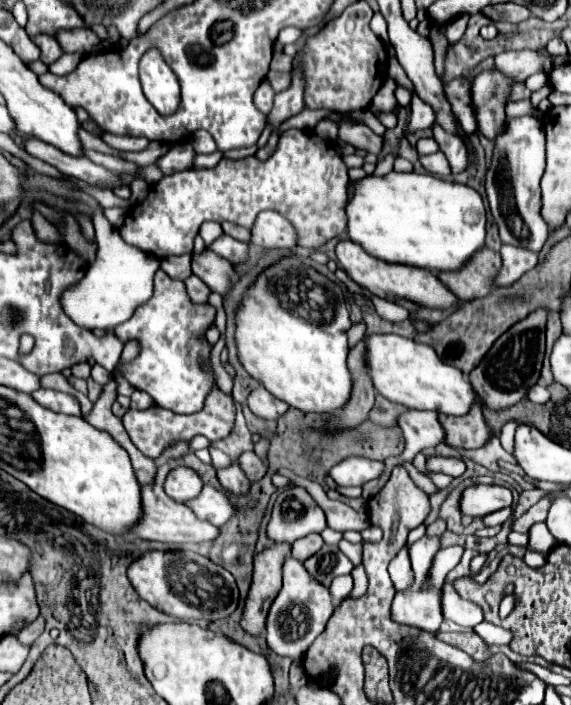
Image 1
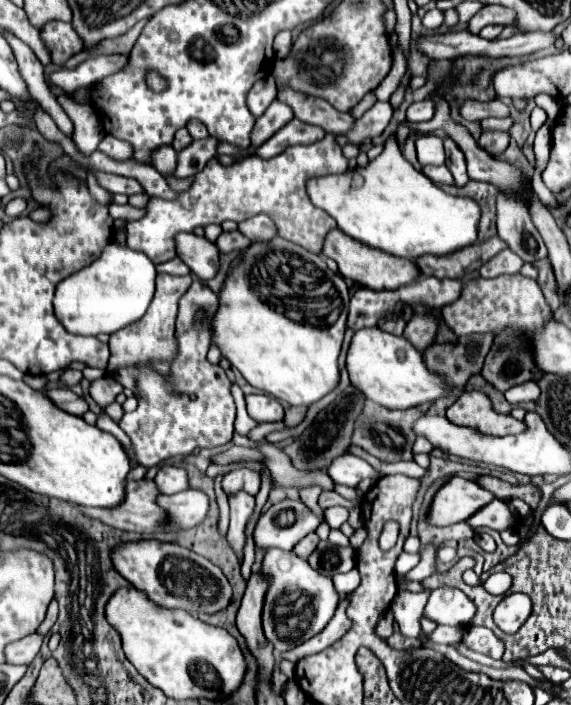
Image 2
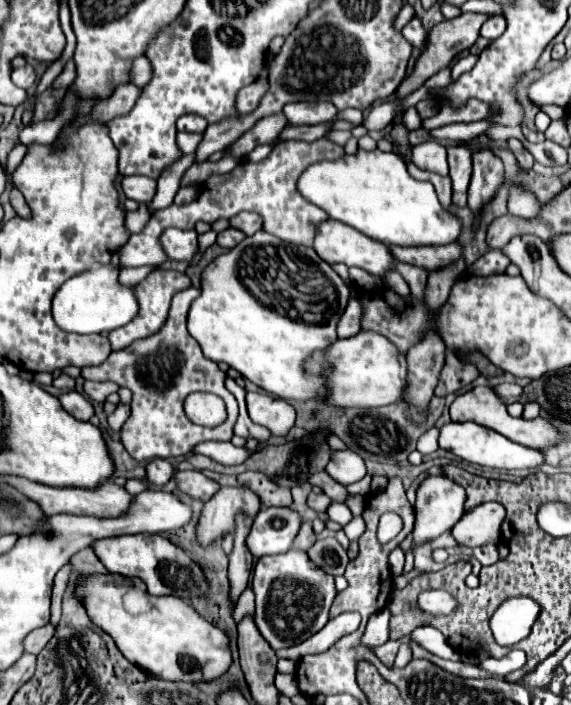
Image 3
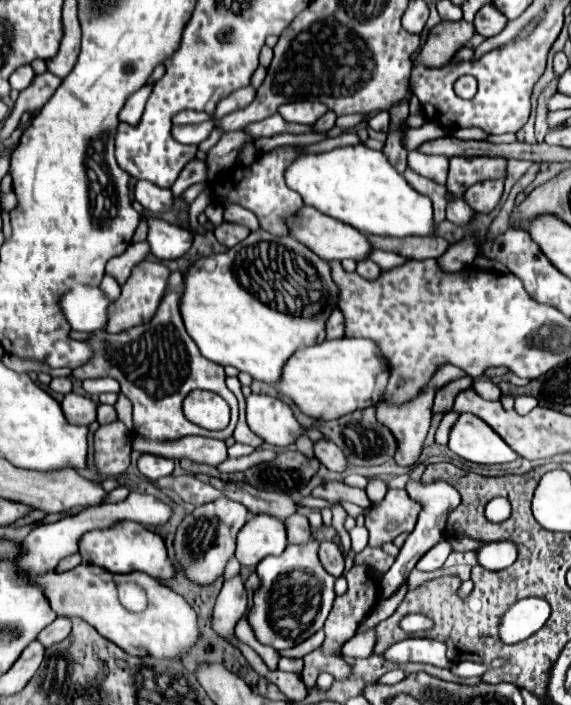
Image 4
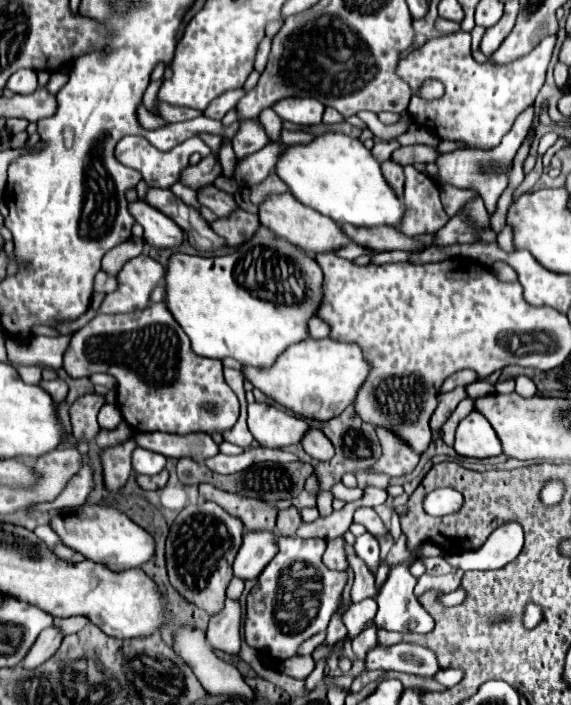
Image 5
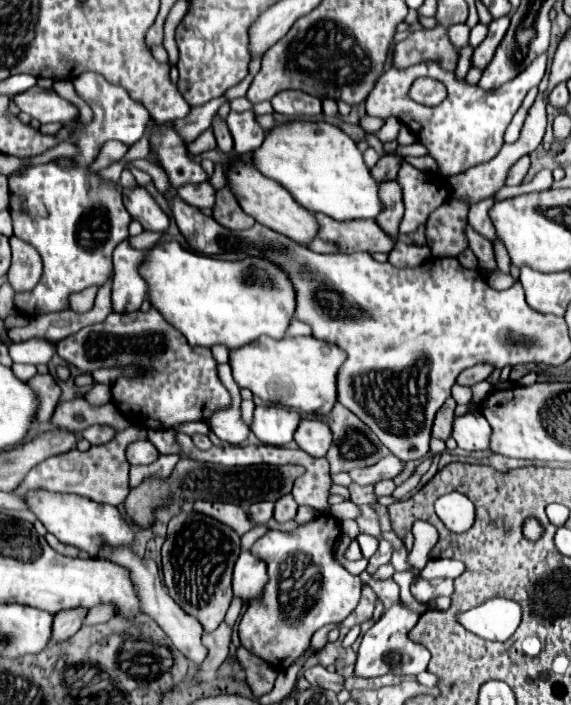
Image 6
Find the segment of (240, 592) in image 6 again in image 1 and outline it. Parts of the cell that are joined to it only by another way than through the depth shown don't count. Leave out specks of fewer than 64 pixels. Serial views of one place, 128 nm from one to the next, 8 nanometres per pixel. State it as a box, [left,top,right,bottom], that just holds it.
[266,486,326,542]

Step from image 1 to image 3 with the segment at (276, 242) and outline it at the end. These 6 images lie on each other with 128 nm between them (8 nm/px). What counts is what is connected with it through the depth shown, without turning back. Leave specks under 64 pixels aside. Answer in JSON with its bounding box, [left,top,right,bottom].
[230,212,262,236]

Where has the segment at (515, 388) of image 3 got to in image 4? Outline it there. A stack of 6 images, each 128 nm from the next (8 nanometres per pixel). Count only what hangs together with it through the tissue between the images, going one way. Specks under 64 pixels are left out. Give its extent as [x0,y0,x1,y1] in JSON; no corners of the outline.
[472,380,498,400]

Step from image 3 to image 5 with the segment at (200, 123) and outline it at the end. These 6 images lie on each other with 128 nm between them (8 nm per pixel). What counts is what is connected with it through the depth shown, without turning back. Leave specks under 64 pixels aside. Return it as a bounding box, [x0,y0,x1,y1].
[158,104,202,122]

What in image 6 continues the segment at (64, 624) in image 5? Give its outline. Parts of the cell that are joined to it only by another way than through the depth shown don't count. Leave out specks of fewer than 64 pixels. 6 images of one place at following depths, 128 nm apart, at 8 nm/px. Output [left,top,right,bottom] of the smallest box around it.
[84,604,116,624]

